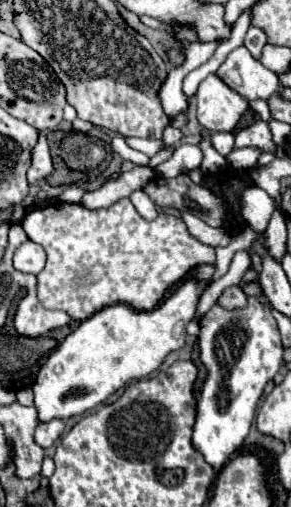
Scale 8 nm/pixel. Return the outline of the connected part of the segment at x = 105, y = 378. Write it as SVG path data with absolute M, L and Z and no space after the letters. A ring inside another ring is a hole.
M211 264L197 266L195 276L185 280L151 312L137 312L127 304L113 304L81 322L77 330L51 352L37 374L33 384L37 422L43 424L53 418L67 420L71 416L81 416L127 382L153 374L169 352L179 350L185 344L185 326L195 318L199 298L207 288L211 274Z

